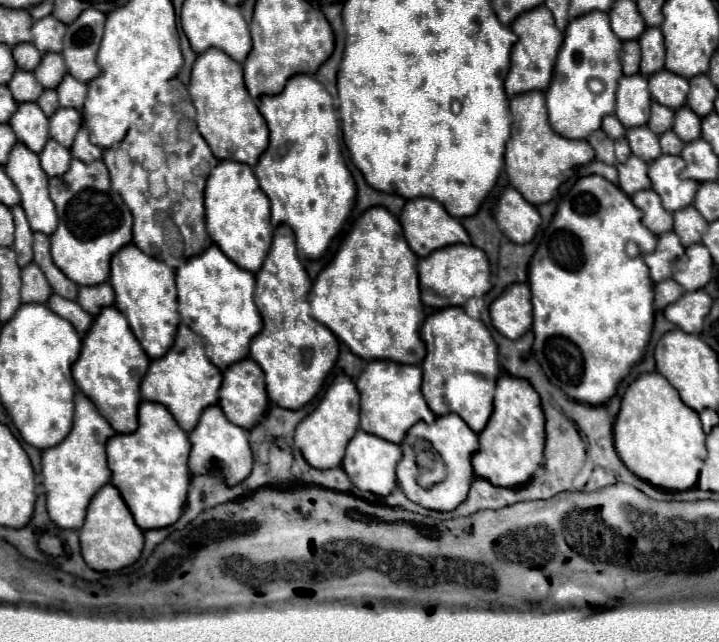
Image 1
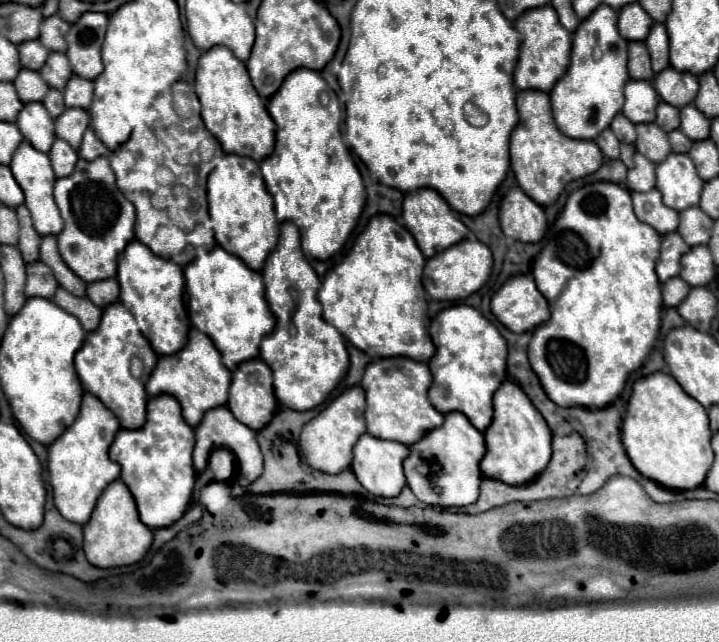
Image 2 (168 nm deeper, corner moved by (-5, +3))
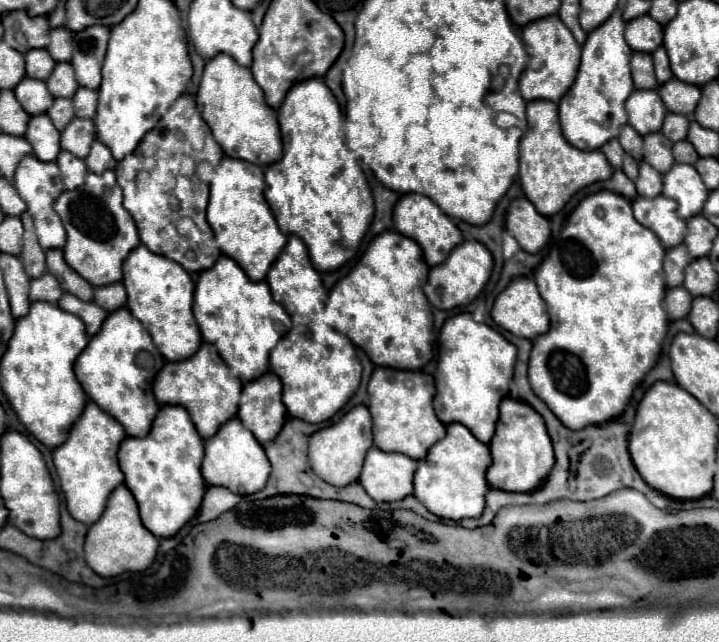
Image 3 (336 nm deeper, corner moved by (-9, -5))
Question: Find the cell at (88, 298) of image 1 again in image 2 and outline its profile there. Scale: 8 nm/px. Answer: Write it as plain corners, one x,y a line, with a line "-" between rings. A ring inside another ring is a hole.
114,277
90,283
86,293
88,293
88,299
94,301
94,305
98,305
98,307
106,307
106,305
110,305
110,303
116,303
118,297
120,297
118,281
116,281

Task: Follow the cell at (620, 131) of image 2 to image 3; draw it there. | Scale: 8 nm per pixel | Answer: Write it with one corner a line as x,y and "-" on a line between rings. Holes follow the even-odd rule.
630,125
622,127
618,141
628,155
632,155
636,161
642,161
642,135
638,135

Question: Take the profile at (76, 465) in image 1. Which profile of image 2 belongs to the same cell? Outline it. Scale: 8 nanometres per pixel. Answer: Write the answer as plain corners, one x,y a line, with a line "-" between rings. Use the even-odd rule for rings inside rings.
84,393
82,407
74,423
48,447
48,471
50,485
54,489
54,503
60,515
72,523
84,525
90,519
90,513
96,505
96,499
104,491
104,487
118,479
120,465
110,459
108,449
114,441
114,435
120,429
118,417
110,413
92,393

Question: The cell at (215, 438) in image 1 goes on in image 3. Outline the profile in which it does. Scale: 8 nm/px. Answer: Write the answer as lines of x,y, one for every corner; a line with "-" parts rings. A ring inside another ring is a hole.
234,417
218,429
218,433
204,441
204,459
202,459
202,477
208,485
228,487
238,495
252,495
260,491
270,475
270,461
262,449
262,445
254,439
254,435

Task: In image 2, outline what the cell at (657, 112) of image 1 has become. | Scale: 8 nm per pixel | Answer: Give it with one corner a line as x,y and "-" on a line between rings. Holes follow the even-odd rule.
660,101
658,111
656,111
656,123
666,131
674,131
680,127
680,111
674,109
672,105
666,105
664,101

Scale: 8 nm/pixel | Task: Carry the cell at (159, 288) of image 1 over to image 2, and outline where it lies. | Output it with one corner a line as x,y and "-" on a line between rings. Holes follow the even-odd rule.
134,239
118,257
118,283
120,301
136,317
140,331
150,341
158,355
178,353
188,341
192,327
188,319
188,293
186,293
186,265
176,265
171,258
154,255
146,245

